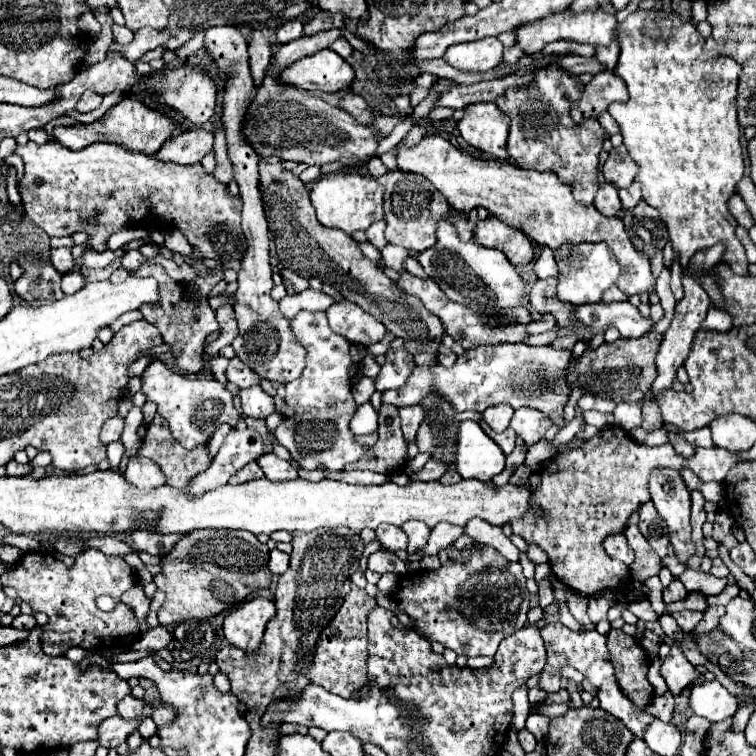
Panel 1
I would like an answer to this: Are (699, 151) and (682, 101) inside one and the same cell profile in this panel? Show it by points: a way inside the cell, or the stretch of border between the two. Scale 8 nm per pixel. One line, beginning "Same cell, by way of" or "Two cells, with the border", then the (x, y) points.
Same cell, by way of (684, 136)

